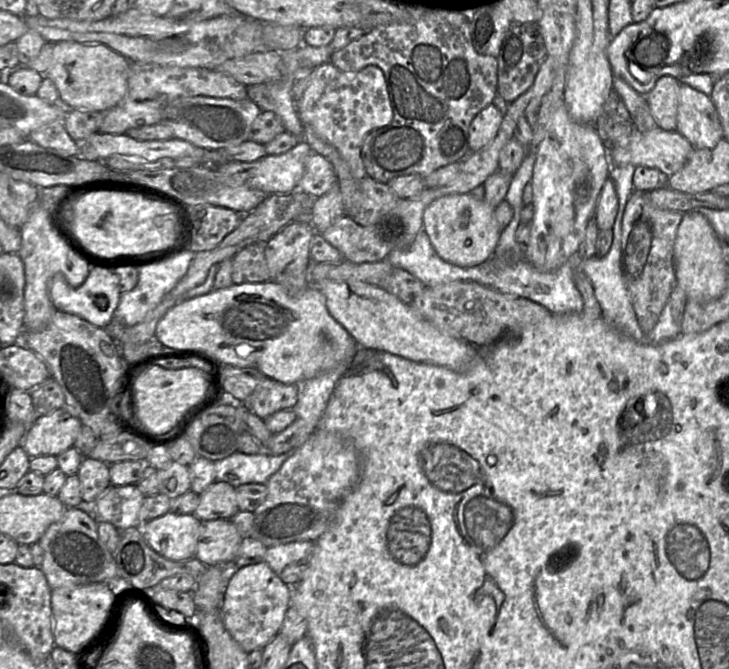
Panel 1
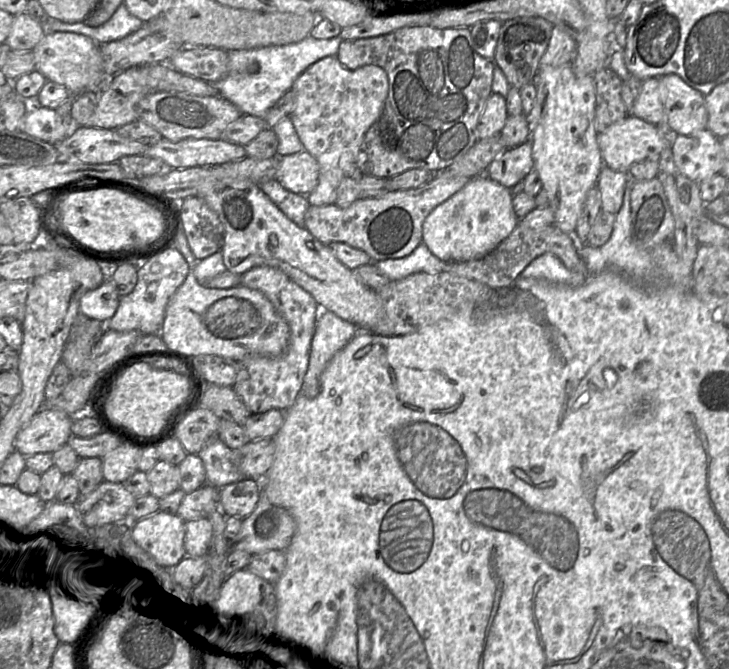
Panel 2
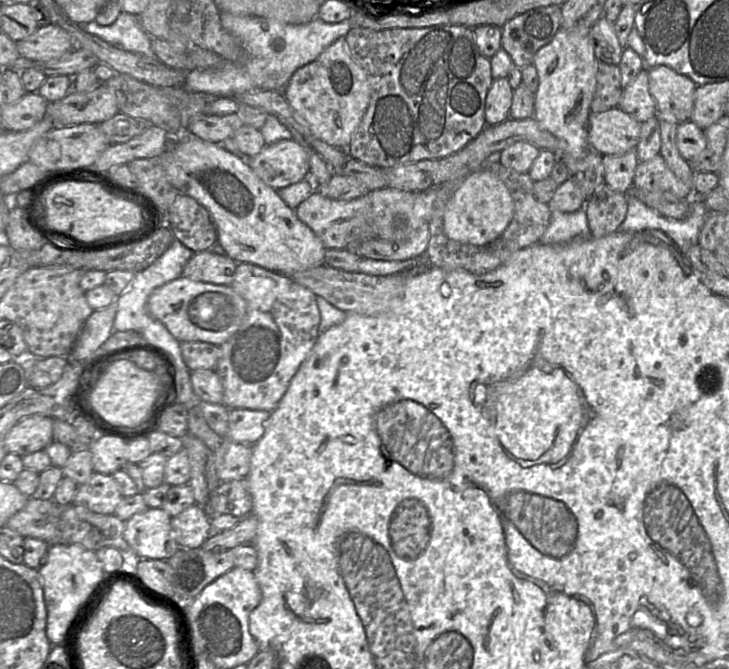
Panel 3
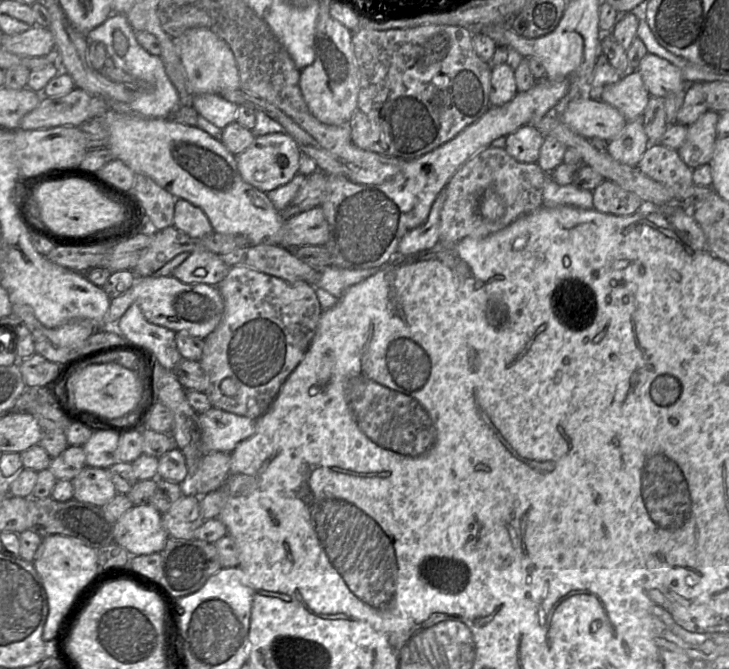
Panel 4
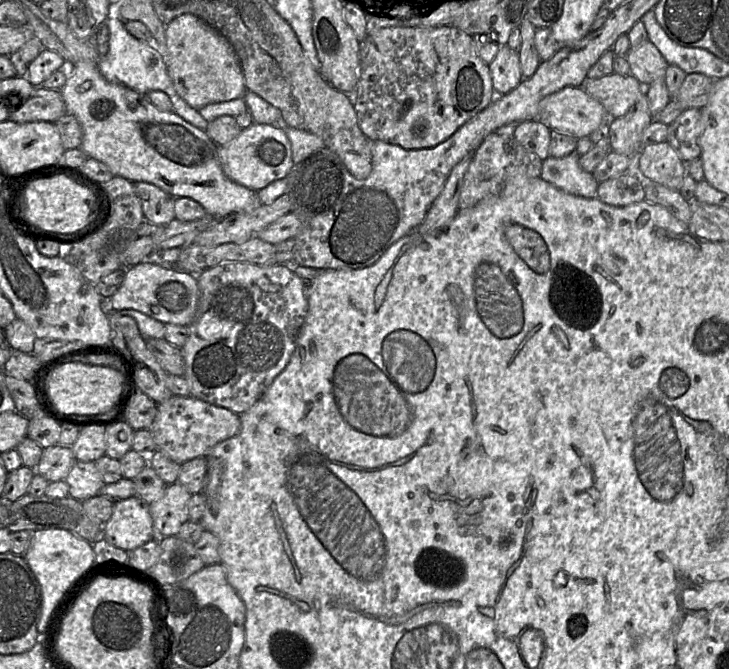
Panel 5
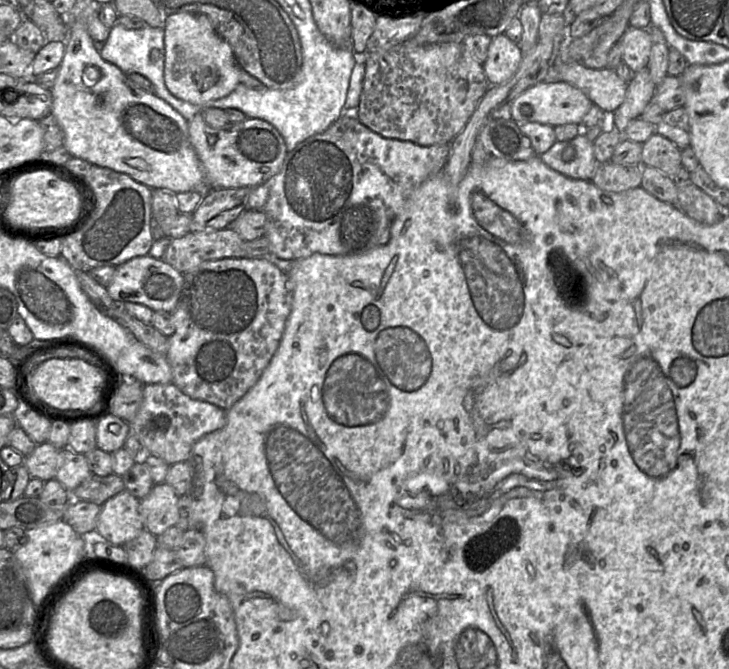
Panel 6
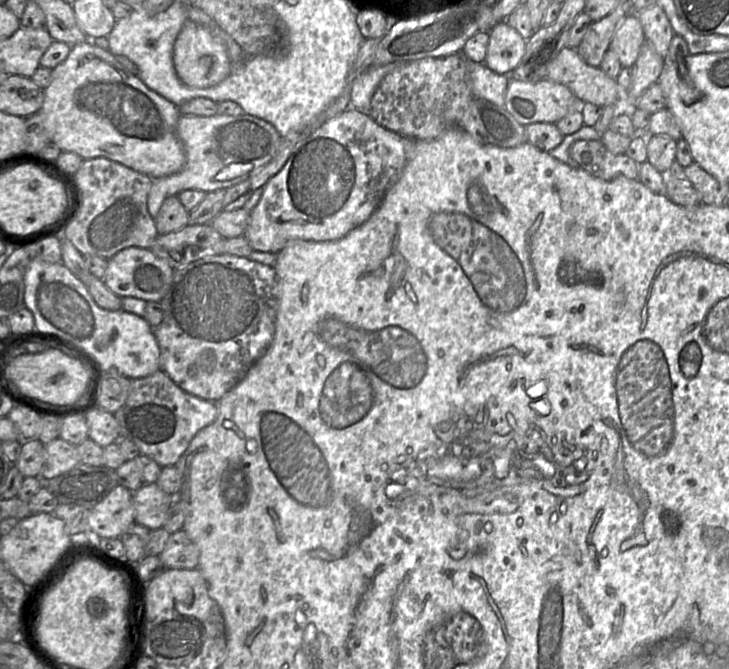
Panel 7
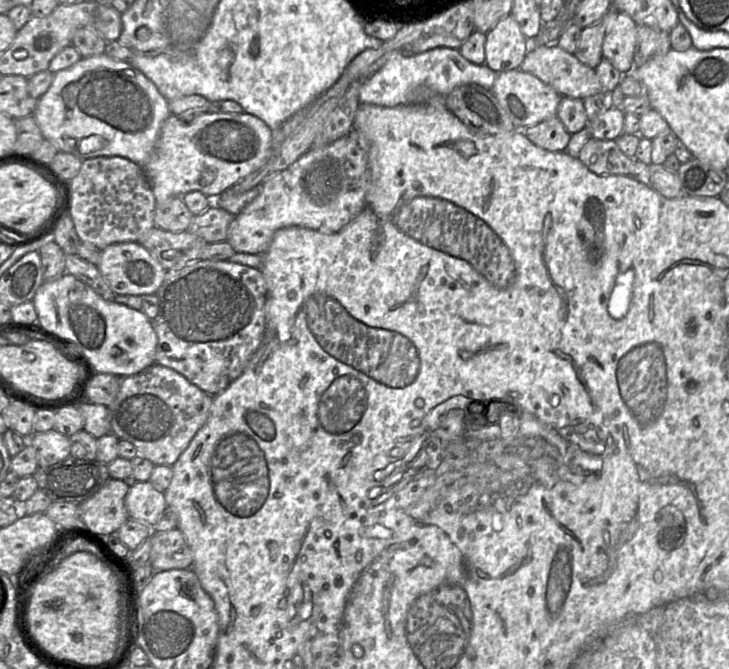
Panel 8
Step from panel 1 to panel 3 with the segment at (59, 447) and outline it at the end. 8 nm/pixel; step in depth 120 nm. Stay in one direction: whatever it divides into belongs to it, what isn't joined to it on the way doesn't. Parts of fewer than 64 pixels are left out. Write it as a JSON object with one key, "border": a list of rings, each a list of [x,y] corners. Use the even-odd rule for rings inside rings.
{"border":[[[30,415],[21,419],[5,437],[6,451],[23,457],[45,450],[54,441],[53,422],[53,418],[42,415]]]}

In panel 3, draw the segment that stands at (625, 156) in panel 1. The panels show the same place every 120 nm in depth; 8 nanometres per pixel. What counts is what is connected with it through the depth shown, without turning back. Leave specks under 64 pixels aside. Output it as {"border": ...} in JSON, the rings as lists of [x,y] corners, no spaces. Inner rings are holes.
{"border":[[[619,107],[592,113],[588,120],[590,149],[602,155],[621,155],[636,149],[641,123]]]}

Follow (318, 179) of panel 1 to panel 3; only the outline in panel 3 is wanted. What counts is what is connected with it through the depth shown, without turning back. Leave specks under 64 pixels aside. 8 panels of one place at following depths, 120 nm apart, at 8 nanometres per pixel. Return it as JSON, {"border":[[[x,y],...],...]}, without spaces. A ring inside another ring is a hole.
{"border":[[[293,139],[266,144],[248,166],[269,187],[280,190],[306,178],[310,167],[305,149]]]}

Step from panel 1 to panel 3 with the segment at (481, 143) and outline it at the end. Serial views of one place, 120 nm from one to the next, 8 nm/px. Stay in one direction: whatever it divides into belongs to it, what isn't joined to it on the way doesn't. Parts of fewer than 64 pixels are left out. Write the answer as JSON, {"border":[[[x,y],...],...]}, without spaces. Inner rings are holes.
{"border":[[[508,77],[494,79],[486,96],[484,116],[487,126],[494,126],[509,118],[513,89]]]}

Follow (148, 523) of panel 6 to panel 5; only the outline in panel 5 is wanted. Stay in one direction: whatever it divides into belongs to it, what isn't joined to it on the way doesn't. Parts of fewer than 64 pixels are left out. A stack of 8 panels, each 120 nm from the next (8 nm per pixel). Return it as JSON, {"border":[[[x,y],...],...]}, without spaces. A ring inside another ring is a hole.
{"border":[[[179,483],[168,484],[164,495],[148,504],[156,537],[176,536],[181,526],[189,521],[188,501],[191,493]]]}

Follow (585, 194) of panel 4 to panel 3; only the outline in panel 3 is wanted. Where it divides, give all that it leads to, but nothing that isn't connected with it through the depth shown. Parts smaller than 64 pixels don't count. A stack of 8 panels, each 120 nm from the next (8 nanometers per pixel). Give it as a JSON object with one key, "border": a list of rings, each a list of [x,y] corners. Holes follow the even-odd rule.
{"border":[[[584,208],[571,213],[553,210],[549,225],[539,243],[564,244],[572,240],[591,237]]]}

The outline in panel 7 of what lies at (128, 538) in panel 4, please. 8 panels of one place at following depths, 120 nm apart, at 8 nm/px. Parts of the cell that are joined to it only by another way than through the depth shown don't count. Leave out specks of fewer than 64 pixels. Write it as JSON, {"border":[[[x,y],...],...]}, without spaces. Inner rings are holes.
{"border":[[[121,484],[89,510],[88,529],[100,538],[121,538],[133,523],[133,492]]]}

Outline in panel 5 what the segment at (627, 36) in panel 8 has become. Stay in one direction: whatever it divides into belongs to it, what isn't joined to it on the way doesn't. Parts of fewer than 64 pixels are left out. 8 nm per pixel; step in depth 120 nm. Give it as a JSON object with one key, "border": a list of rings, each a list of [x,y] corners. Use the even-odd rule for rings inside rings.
{"border":[[[650,40],[637,48],[630,48],[626,58],[630,65],[631,75],[644,87],[659,78],[665,78],[669,64]]]}

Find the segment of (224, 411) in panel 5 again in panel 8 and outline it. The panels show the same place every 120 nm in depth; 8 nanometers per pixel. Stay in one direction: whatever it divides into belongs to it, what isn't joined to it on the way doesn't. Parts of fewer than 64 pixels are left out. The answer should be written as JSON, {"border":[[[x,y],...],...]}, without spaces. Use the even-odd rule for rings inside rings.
{"border":[[[154,363],[138,374],[121,377],[120,389],[109,405],[111,432],[133,444],[138,456],[156,465],[172,466],[206,422],[213,396],[175,370]]]}

